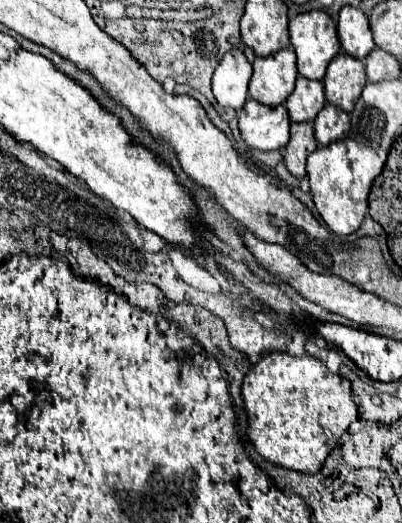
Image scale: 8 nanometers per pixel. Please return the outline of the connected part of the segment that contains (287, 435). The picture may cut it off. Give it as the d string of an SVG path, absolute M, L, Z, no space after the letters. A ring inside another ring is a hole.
M284 351L266 353L244 377L242 399L248 415L248 439L254 449L270 463L300 471L300 473L318 473L328 453L336 447L340 435L348 425L358 417L358 407L350 397L350 383L336 373L330 373L324 363L310 355L292 357Z

